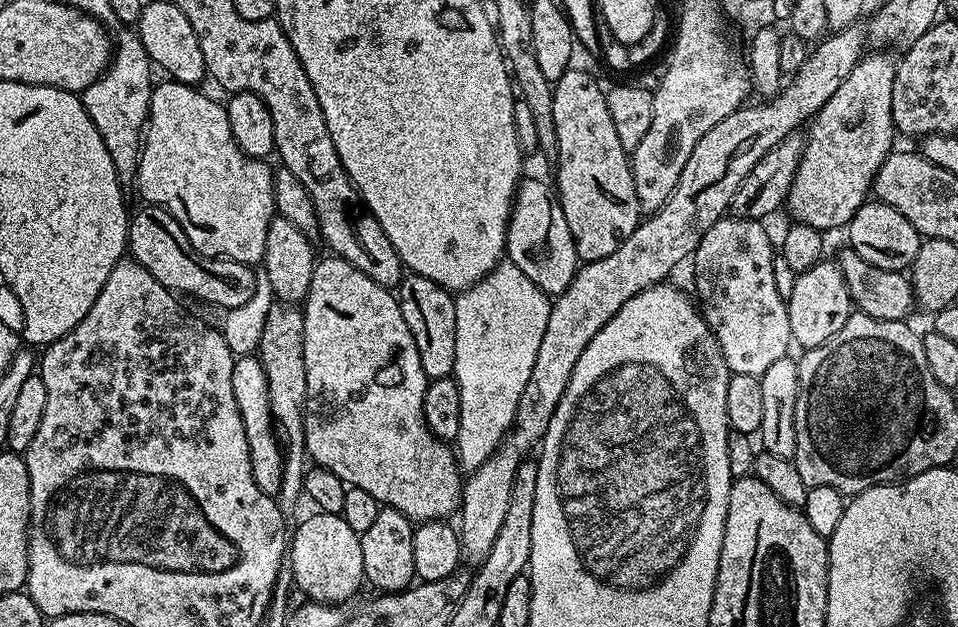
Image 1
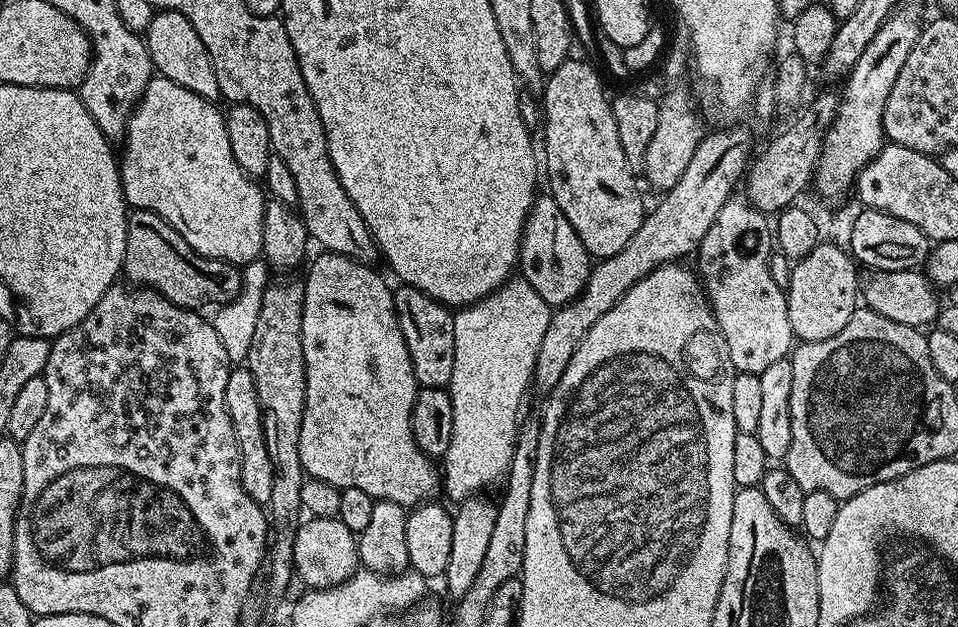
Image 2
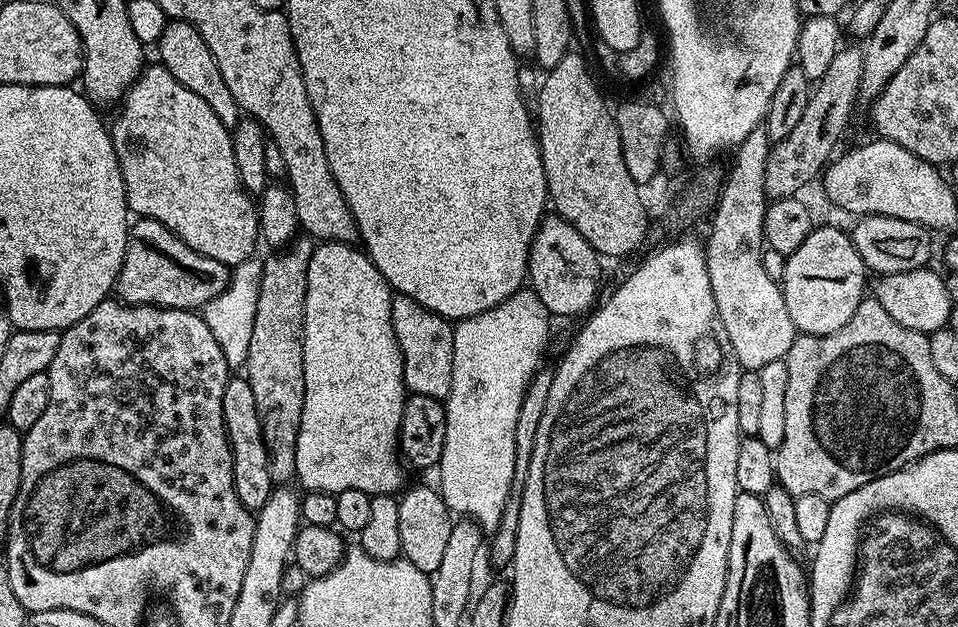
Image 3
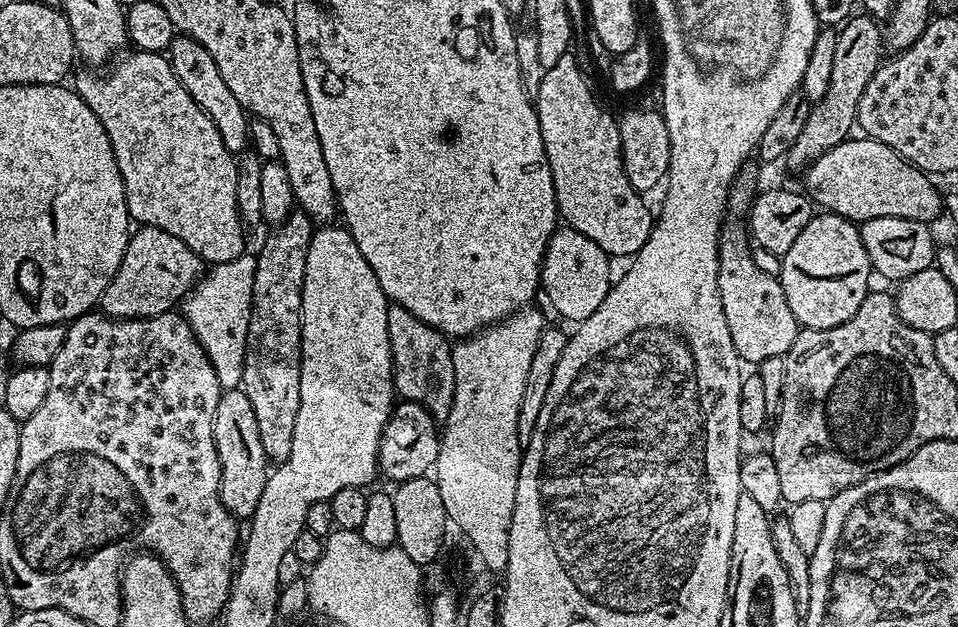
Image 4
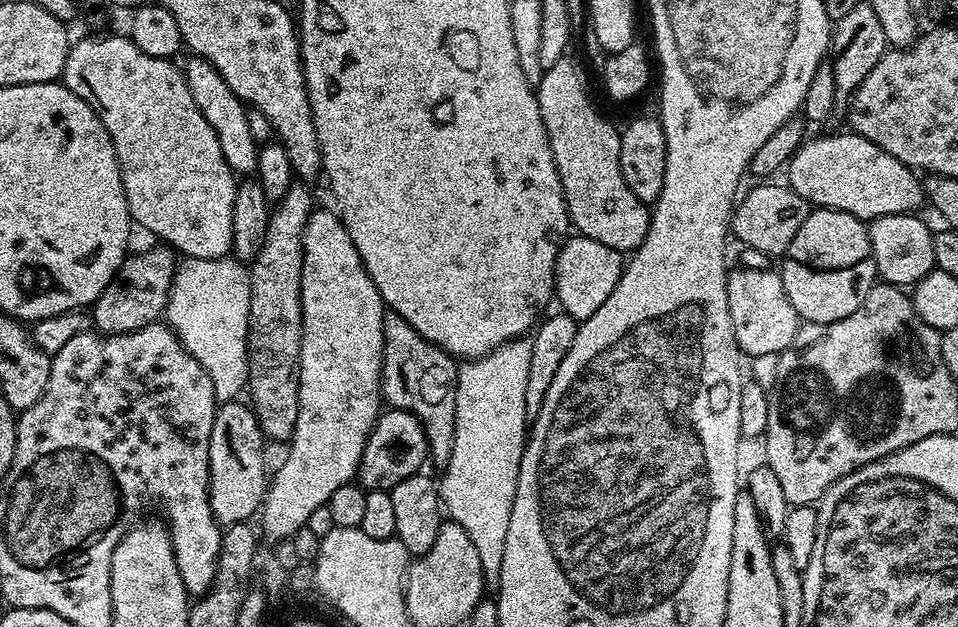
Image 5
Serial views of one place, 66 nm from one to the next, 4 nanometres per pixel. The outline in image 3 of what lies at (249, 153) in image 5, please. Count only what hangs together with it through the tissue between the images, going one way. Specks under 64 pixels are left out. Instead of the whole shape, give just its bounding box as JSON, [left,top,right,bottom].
[158,19,242,130]

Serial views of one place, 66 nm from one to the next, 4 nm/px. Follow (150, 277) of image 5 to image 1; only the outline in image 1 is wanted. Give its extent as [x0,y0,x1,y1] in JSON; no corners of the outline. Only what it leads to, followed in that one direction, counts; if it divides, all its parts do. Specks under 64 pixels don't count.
[127,206,257,310]

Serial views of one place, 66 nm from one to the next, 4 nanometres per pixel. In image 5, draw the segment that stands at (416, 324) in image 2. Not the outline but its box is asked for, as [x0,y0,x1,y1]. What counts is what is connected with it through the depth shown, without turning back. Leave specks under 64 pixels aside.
[380,311,457,466]

